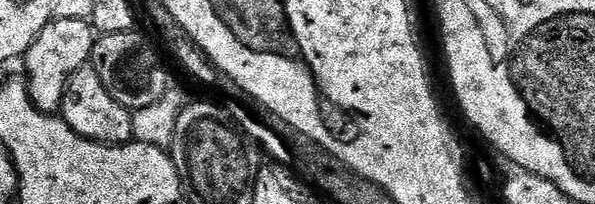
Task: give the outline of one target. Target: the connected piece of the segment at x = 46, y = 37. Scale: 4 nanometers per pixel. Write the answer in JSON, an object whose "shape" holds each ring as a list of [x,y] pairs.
{"shape":[[[53,18],[52,22],[44,26],[42,33],[32,42],[23,60],[24,67],[28,70],[28,75],[26,74],[28,95],[39,111],[56,113],[63,108],[64,94],[70,77],[91,60],[92,46],[96,41],[97,36],[92,30],[91,22],[87,19],[66,21]]]}

